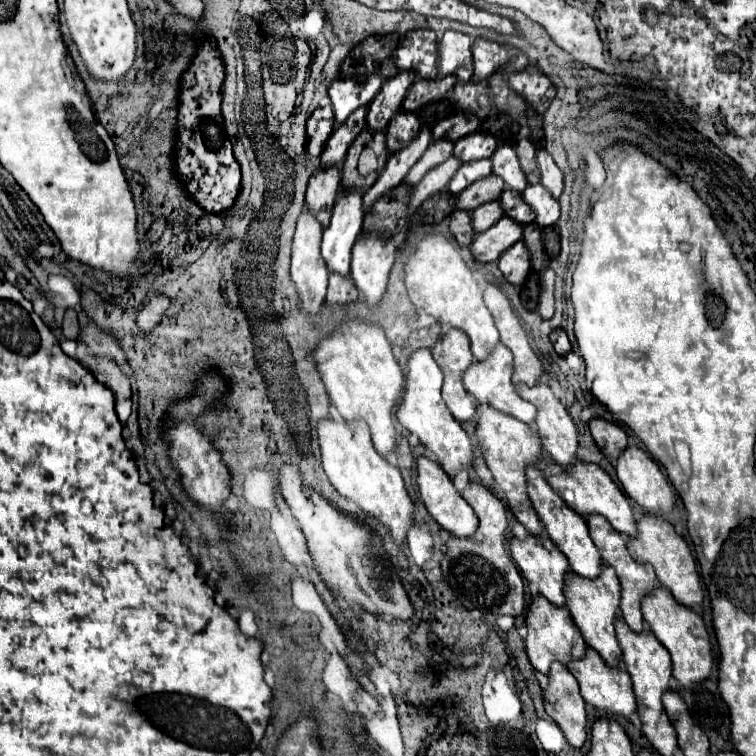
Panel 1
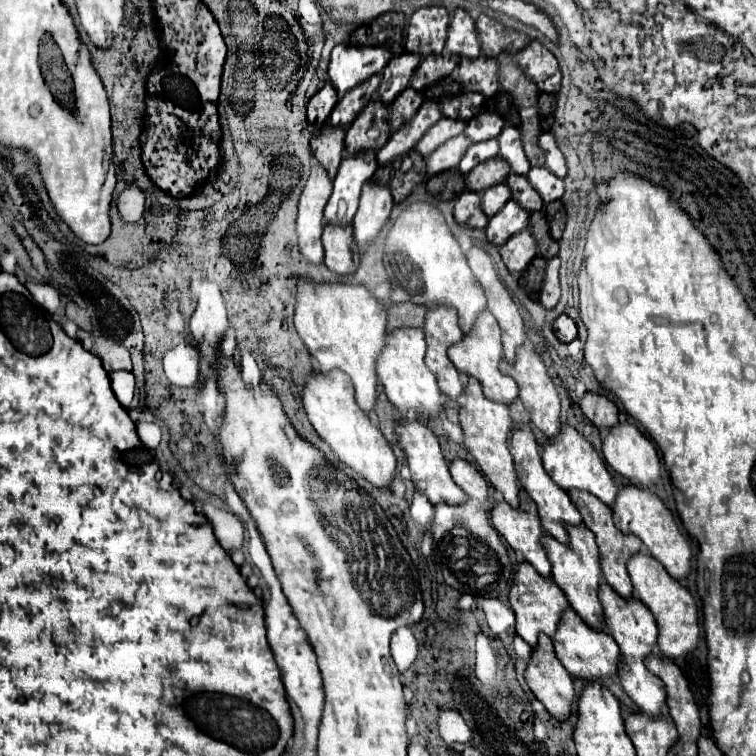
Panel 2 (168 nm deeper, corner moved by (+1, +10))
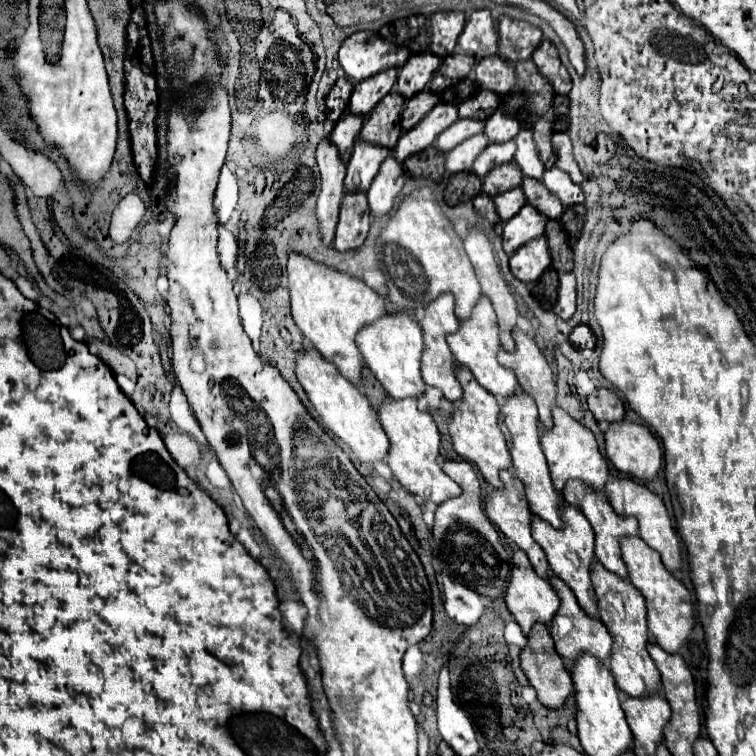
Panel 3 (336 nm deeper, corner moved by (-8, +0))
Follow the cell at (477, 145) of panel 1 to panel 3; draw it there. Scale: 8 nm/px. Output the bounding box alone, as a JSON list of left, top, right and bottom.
[483,112,519,142]

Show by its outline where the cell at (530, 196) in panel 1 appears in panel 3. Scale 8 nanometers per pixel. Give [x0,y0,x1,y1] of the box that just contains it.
[541,168,583,206]

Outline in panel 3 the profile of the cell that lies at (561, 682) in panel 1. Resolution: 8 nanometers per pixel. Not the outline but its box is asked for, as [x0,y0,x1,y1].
[521,624,573,710]

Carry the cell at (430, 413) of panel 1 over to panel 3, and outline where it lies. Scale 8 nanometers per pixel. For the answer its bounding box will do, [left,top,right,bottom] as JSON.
[355,314,427,400]

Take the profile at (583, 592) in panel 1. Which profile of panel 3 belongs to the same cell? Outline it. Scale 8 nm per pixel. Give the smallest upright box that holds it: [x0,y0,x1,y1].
[533,504,599,616]

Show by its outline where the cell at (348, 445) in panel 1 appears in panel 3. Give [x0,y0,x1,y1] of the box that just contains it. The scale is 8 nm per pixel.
[295,350,389,466]

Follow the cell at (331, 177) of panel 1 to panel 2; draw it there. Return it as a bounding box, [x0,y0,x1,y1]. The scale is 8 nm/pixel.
[312,126,346,178]

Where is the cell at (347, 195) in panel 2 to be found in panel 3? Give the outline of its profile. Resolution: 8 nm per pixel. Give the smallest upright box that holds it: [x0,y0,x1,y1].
[345,140,389,194]

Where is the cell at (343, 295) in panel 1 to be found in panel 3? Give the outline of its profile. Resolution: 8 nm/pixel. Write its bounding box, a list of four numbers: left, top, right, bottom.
[335,196,371,252]

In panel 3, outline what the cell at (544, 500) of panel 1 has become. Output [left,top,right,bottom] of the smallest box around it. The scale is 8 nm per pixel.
[501,392,563,528]

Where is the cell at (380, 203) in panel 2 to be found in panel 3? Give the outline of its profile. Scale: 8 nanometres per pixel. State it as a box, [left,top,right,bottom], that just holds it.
[367,156,407,218]

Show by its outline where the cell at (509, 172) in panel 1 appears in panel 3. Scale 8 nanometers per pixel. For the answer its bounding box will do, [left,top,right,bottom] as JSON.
[515,130,543,180]

